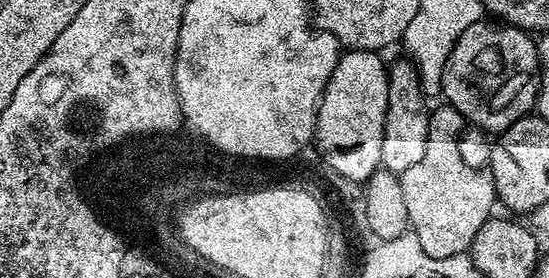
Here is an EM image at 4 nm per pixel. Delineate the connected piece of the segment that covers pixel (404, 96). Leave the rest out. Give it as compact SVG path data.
M410 60L390 66L389 103L385 115L385 131L381 143L381 166L390 173L404 173L414 167L425 155L425 143L429 135L429 104L423 96L425 90L419 78L419 70Z

